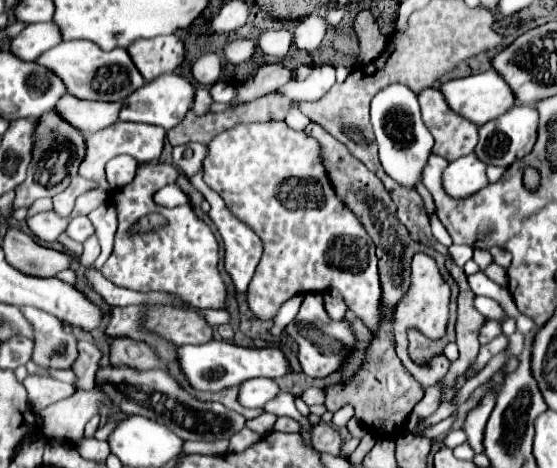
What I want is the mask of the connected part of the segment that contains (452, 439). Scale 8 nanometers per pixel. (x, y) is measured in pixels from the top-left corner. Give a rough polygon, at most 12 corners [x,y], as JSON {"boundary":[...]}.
{"boundary":[[451,430],[443,444],[455,448],[465,442],[463,430]]}

